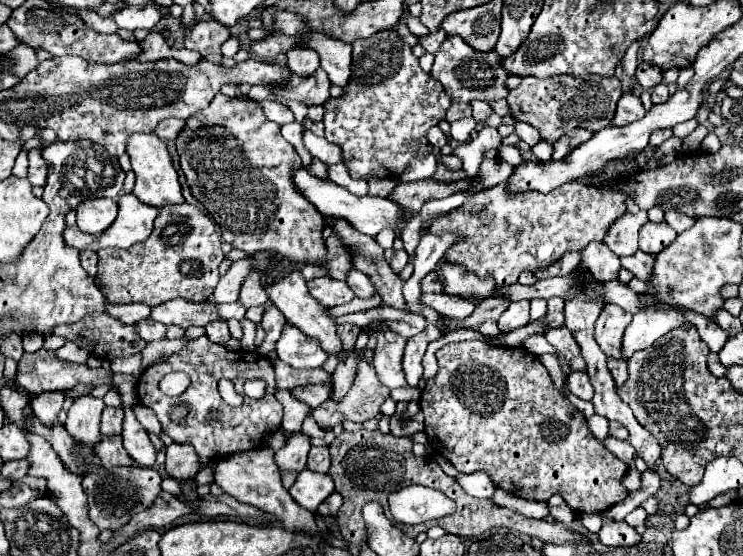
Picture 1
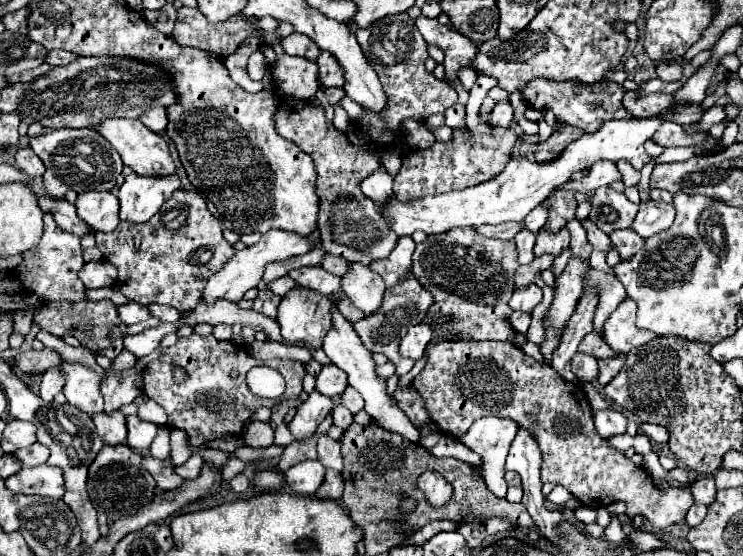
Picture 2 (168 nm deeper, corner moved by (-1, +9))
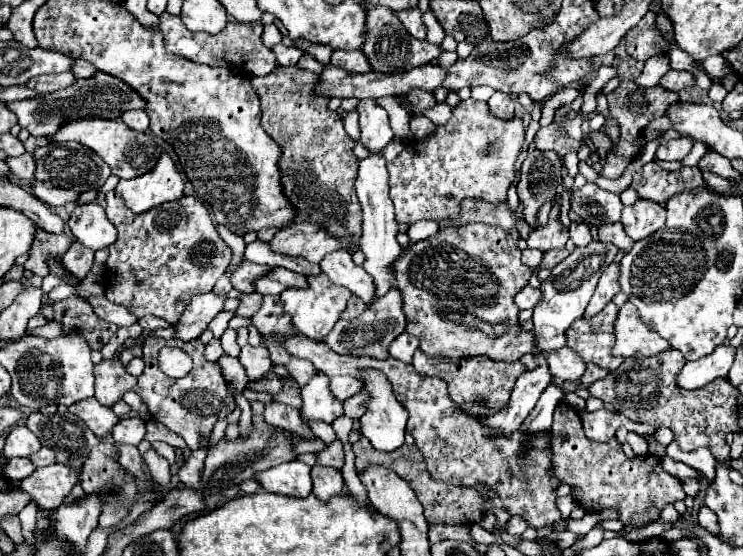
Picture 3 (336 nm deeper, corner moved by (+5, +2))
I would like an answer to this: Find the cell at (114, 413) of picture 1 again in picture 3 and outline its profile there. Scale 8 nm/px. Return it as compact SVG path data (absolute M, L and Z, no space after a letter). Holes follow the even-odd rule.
M119 355L111 359L103 359L99 365L95 365L95 399L101 405L111 407L117 403L125 391L131 391L135 387L135 377L131 377Z

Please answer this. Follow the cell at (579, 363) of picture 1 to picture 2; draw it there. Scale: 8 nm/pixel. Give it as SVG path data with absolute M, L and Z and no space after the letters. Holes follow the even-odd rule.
M595 332L587 334L587 336L581 340L579 352L589 354L589 356L595 356L595 358L611 358L611 356L617 356L617 352L613 352L601 336L595 336Z

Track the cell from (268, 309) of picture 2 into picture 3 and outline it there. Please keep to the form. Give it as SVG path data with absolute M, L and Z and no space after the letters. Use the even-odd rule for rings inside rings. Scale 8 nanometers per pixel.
M243 293L239 297L239 307L235 309L237 315L243 317L253 317L261 307L261 295L259 293Z

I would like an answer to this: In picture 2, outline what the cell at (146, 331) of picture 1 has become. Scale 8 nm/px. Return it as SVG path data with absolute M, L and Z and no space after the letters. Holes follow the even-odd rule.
M129 302L129 304L125 304L125 306L117 306L117 312L119 312L119 318L121 318L127 326L137 324L137 322L145 322L145 320L151 316L149 308L143 306L143 304L137 304L137 302Z

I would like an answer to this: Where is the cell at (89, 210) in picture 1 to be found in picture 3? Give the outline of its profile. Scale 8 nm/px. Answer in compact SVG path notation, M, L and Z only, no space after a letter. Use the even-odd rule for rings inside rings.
M97 203L77 205L69 219L69 229L79 243L97 251L113 245L117 241L117 229L107 219L105 209Z

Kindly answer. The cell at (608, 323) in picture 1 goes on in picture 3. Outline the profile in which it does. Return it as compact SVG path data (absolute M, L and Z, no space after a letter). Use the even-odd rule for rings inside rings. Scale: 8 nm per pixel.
M629 301L619 311L615 335L617 343L613 347L613 355L621 357L653 357L671 347L667 339L657 335L647 323L641 321L637 307Z

